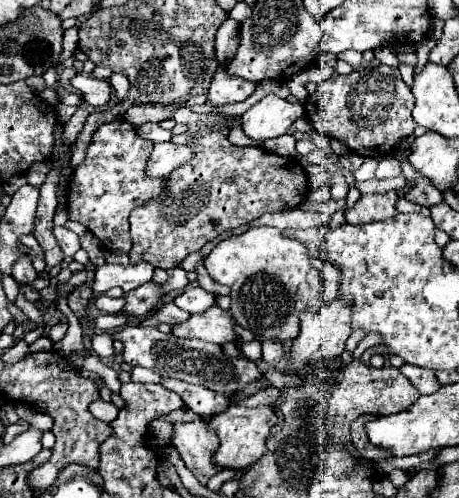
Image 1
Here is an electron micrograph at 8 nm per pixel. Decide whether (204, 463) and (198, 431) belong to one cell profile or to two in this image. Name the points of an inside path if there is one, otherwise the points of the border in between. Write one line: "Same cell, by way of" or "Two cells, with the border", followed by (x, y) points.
Same cell, by way of (200, 442)

